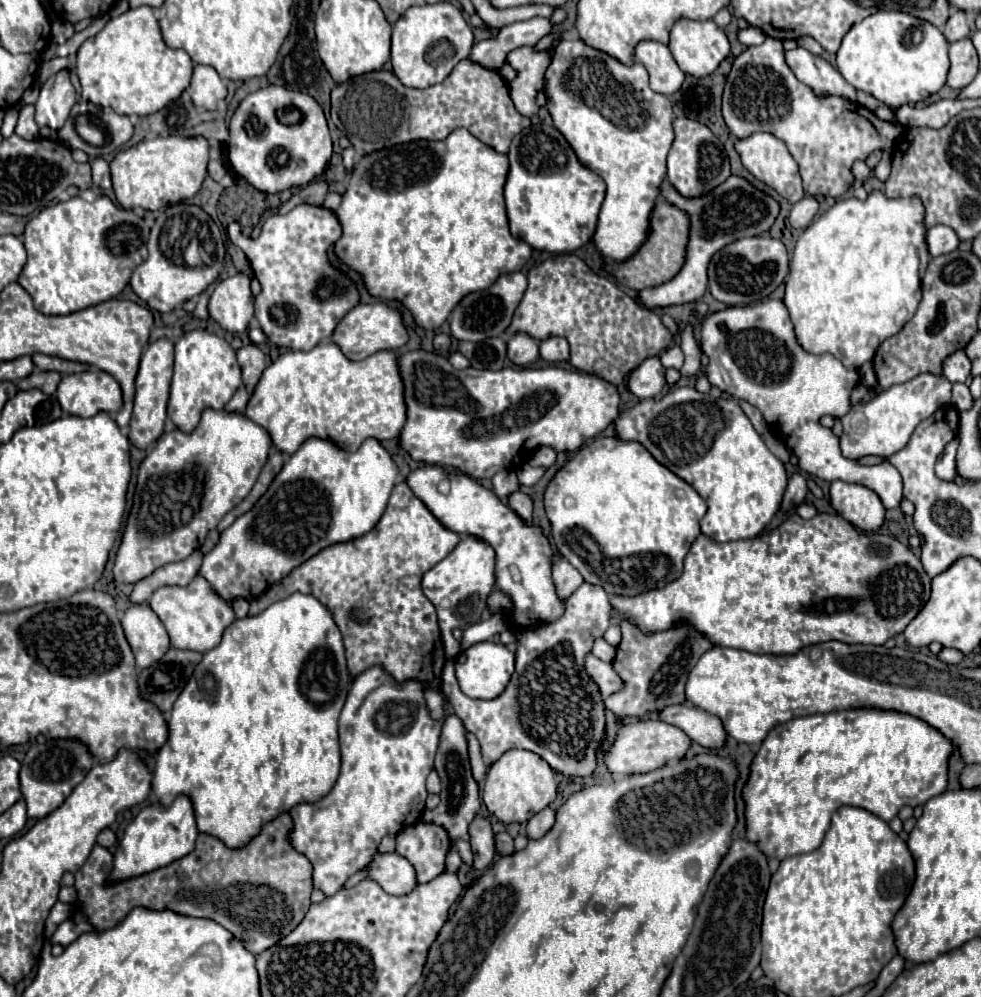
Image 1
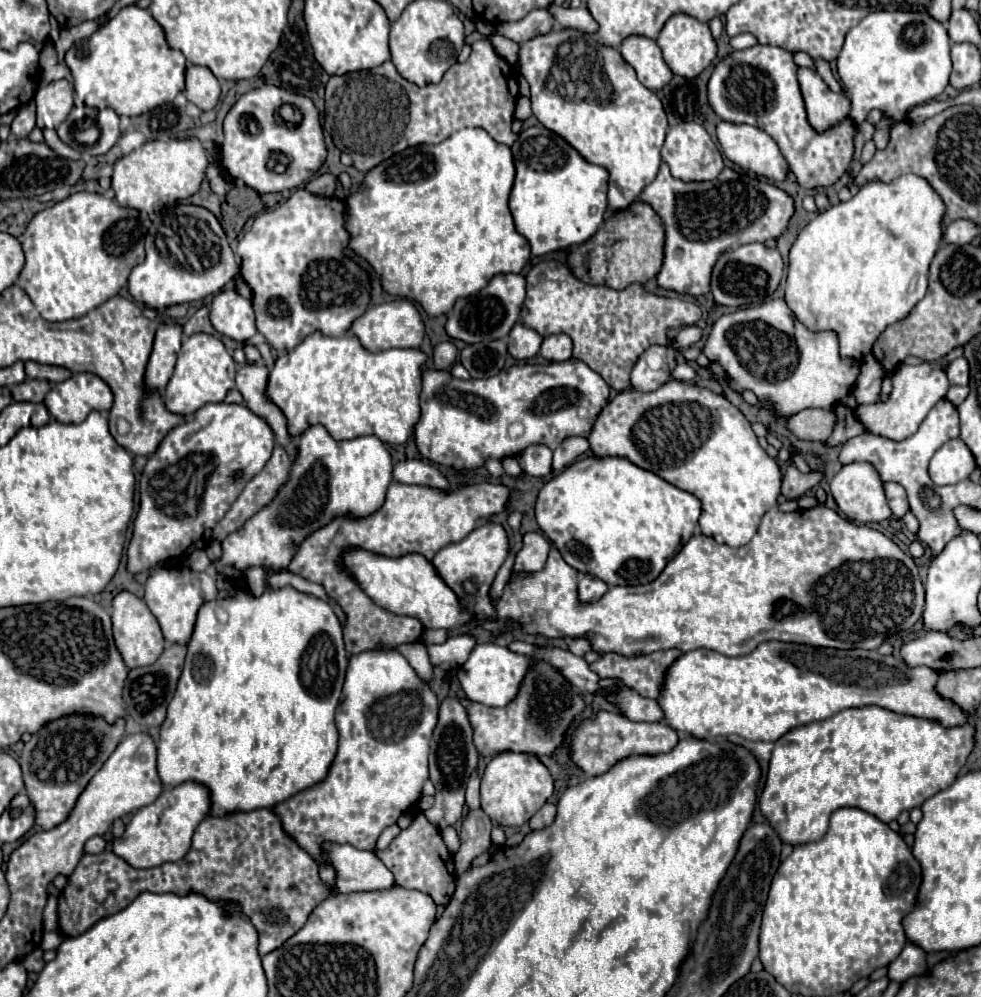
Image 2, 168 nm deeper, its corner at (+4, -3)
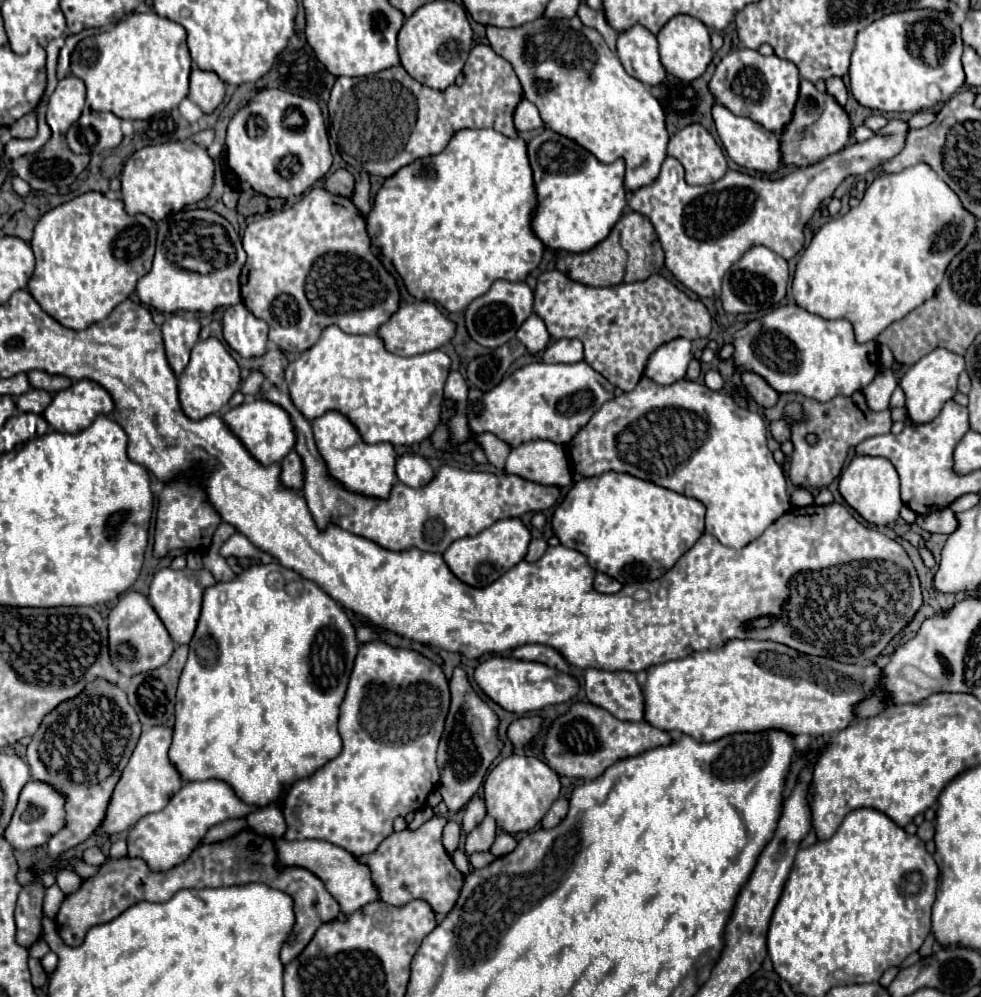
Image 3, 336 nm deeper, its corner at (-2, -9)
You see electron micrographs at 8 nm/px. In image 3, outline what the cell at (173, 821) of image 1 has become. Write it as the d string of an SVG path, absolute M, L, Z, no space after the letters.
M222 780L186 782L180 792L172 796L170 804L164 810L144 816L128 832L128 856L142 858L144 862L148 862L150 870L170 870L190 856L190 852L200 844L210 826L220 824L226 818L246 816L252 810L256 810L256 806L240 802L234 790Z

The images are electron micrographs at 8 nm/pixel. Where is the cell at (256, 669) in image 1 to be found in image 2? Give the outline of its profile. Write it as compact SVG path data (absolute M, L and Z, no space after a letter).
M266 586L260 596L250 596L246 592L236 592L234 596L228 596L228 598L216 598L216 600L204 602L200 606L200 612L198 612L198 618L196 618L196 626L194 626L194 632L192 632L190 642L188 642L188 654L186 654L186 660L184 660L184 668L182 668L182 674L180 674L180 680L178 680L176 694L174 694L172 702L168 704L168 714L166 714L166 720L164 720L162 730L160 730L160 740L158 740L158 774L162 778L162 784L164 786L178 786L178 784L190 782L190 780L206 784L210 788L210 798L212 798L212 810L210 810L212 816L226 816L228 812L250 812L250 810L258 810L258 808L272 808L274 804L286 800L286 796L294 796L294 792L302 792L302 788L310 788L310 784L318 784L318 780L322 780L322 776L326 776L326 768L330 768L328 764L332 764L332 760L336 756L338 730L336 730L336 724L334 724L334 712L336 712L336 706L340 702L340 690L342 690L342 684L344 684L346 668L348 668L348 654L346 654L346 648L344 648L344 640L342 640L342 626L340 626L340 622L338 622L338 618L334 614L332 606L326 604L324 600L312 596L312 594L298 592L292 586L284 586L284 588L278 588L278 590Z

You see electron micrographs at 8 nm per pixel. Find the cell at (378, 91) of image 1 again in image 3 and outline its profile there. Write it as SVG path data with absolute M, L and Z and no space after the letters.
M478 44L472 48L466 64L464 64L464 84L450 86L444 92L432 90L414 78L402 66L394 66L370 76L362 78L346 78L340 76L332 88L328 112L330 112L330 128L336 130L338 136L338 152L344 162L354 166L356 170L366 170L372 176L392 176L402 166L414 162L416 158L424 158L430 154L438 154L446 148L450 138L464 128L492 128L508 138L516 138L518 132L512 124L514 108L522 100L522 86L512 70L510 62L500 58L490 46Z

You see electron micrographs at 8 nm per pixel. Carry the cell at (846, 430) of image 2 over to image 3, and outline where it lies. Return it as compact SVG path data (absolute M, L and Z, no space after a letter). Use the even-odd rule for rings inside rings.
M856 392L848 398L844 396L836 396L830 402L816 402L812 398L806 398L802 394L780 394L780 400L776 406L766 408L764 414L770 420L782 420L784 408L788 402L798 402L802 406L802 420L800 422L792 422L790 424L790 440L794 444L794 452L790 458L790 480L794 486L798 488L820 488L820 486L828 486L834 478L840 476L840 470L844 466L846 454L850 450L852 444L860 444L864 438L870 436L878 436L878 434L888 434L892 428L892 420L890 420L890 410L884 412L874 412L868 408L862 392ZM808 432L814 432L818 436L818 444L810 446L804 436Z

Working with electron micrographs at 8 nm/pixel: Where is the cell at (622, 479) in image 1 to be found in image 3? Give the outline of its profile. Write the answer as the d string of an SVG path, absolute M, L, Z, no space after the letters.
M604 472L600 476L582 478L570 488L564 500L554 508L552 532L562 546L584 554L594 570L616 578L620 584L644 584L664 576L664 572L670 570L704 534L704 504L696 498L656 486L654 482L632 478L632 474Z

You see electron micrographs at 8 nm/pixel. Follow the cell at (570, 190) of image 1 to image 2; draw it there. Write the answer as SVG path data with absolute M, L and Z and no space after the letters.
M532 126L522 130L518 134L518 140L512 144L512 154L516 164L516 180L510 194L510 212L514 216L516 230L530 242L532 254L542 256L590 240L608 210L608 170L586 162L564 138L544 126Z

